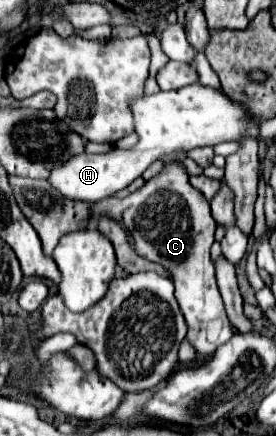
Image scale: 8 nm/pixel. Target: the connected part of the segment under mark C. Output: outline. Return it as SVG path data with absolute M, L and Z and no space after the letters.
M167 165L161 175L149 179L145 187L125 199L111 197L105 199L105 203L95 203L93 219L97 219L101 213L107 213L125 227L137 255L163 265L171 273L175 297L189 325L187 339L197 353L211 355L219 345L233 337L233 327L227 319L225 305L215 283L215 265L209 259L217 225L211 217L207 199L203 199L203 195L191 187L189 175L181 165Z

